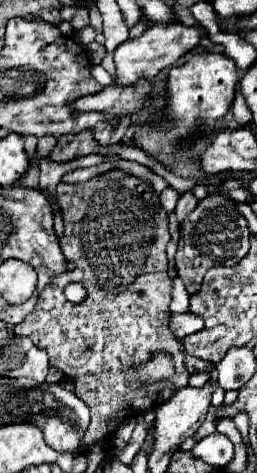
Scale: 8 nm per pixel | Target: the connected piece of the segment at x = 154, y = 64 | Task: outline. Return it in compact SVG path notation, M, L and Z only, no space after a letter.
M174 22L170 26L156 24L156 26L146 28L142 36L126 40L124 44L120 44L114 50L114 60L116 60L114 82L122 84L122 86L130 86L130 84L134 84L140 78L146 78L146 80L154 78L160 70L172 68L182 54L192 50L200 42L202 34L204 34L202 28L188 28L188 26L180 24L180 22Z

